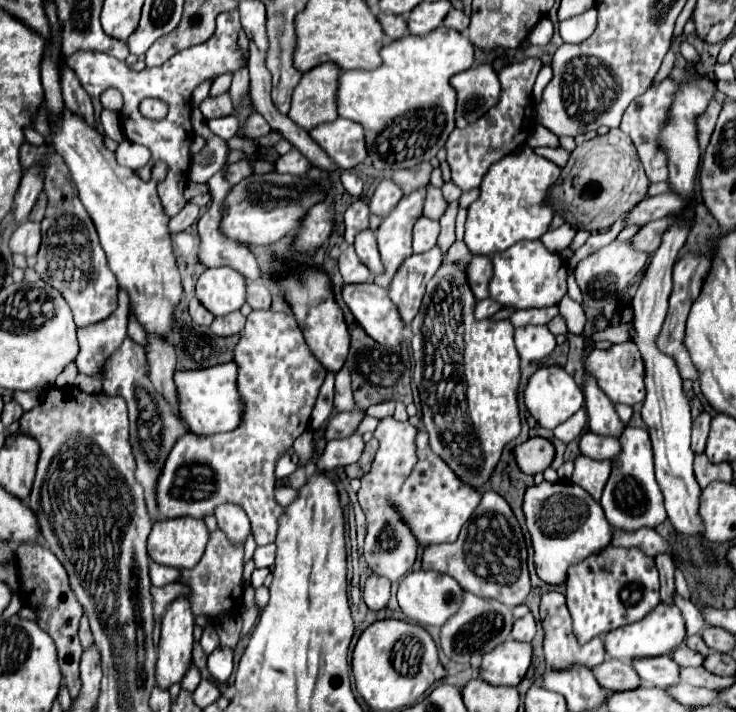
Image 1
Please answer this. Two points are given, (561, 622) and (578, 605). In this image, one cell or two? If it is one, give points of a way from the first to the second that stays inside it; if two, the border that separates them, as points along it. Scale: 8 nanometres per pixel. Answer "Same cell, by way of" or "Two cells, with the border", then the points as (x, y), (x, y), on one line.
Two cells, with the border (563, 592), (569, 614), (571, 615), (573, 634), (577, 642), (580, 645), (585, 645), (593, 638), (603, 638)

